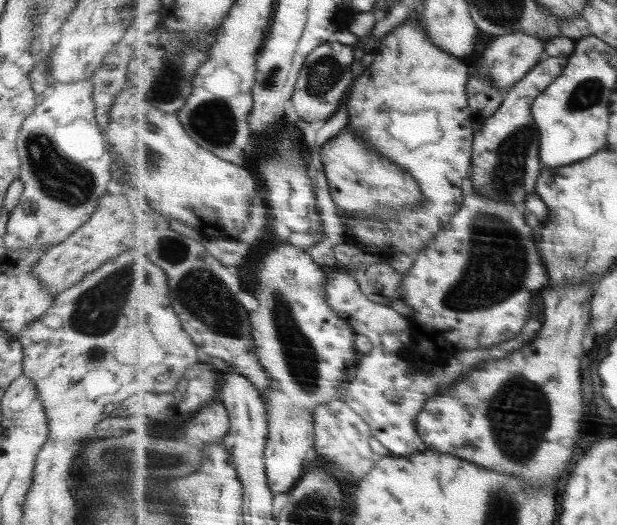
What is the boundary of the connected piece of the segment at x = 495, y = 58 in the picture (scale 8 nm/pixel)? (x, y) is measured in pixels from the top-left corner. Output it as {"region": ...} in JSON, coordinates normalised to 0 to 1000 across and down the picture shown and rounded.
{"region":[[[854,63],[806,70],[780,103],[781,109],[775,116],[768,116],[767,141],[773,137],[793,147],[804,164],[823,175],[830,166],[844,158],[875,122],[875,110],[885,93],[887,88],[880,74]]]}

